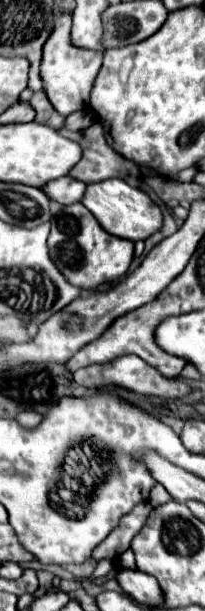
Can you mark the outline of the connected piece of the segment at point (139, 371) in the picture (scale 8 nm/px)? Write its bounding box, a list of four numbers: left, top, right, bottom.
[74,355,188,397]

